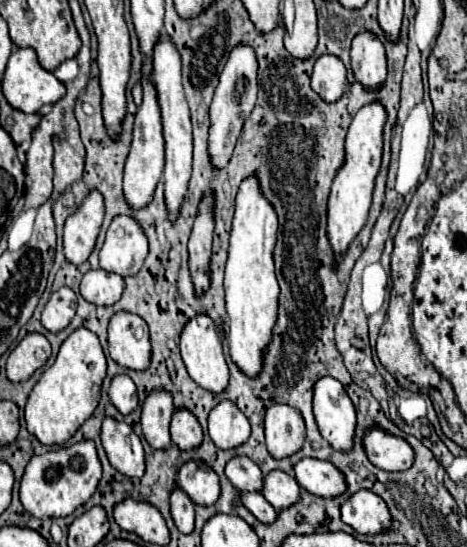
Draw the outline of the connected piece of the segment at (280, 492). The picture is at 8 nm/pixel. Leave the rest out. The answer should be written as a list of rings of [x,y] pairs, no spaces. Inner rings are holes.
[[[274,469],[264,475],[264,485],[262,485],[260,493],[278,511],[294,505],[300,499],[300,487],[298,487],[296,479],[292,479],[290,475],[286,475],[280,469]]]

